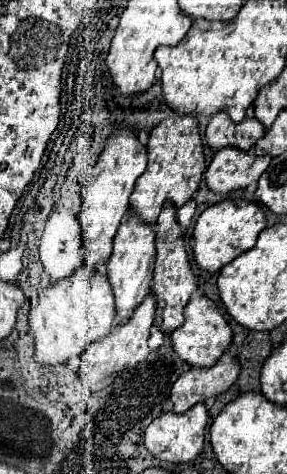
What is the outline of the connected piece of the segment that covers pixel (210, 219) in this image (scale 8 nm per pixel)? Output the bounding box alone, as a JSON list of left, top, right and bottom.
[192,197,266,273]

